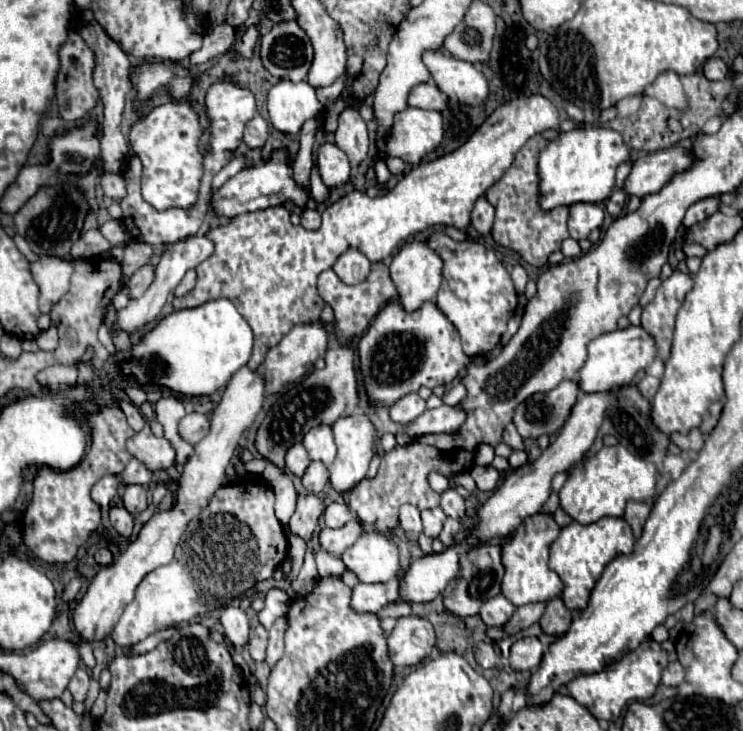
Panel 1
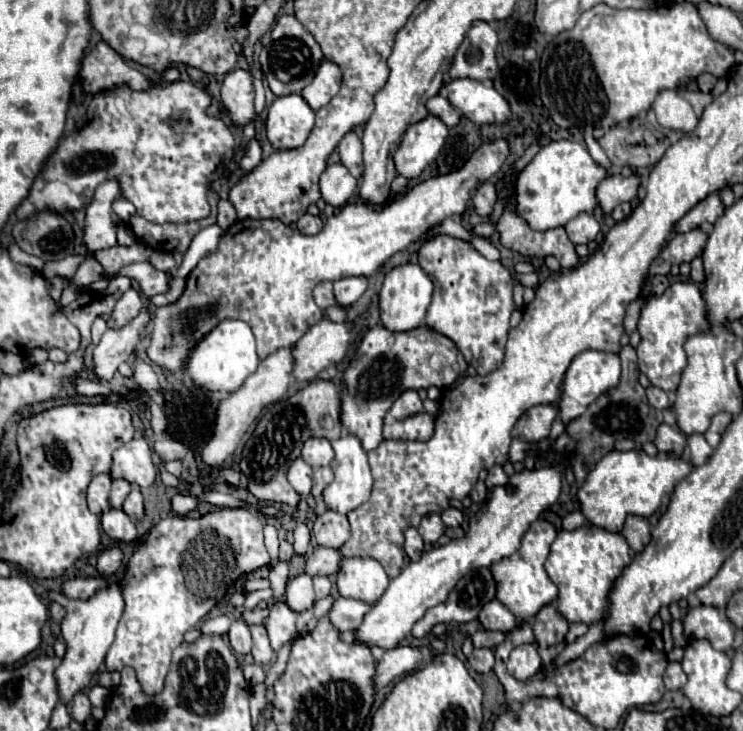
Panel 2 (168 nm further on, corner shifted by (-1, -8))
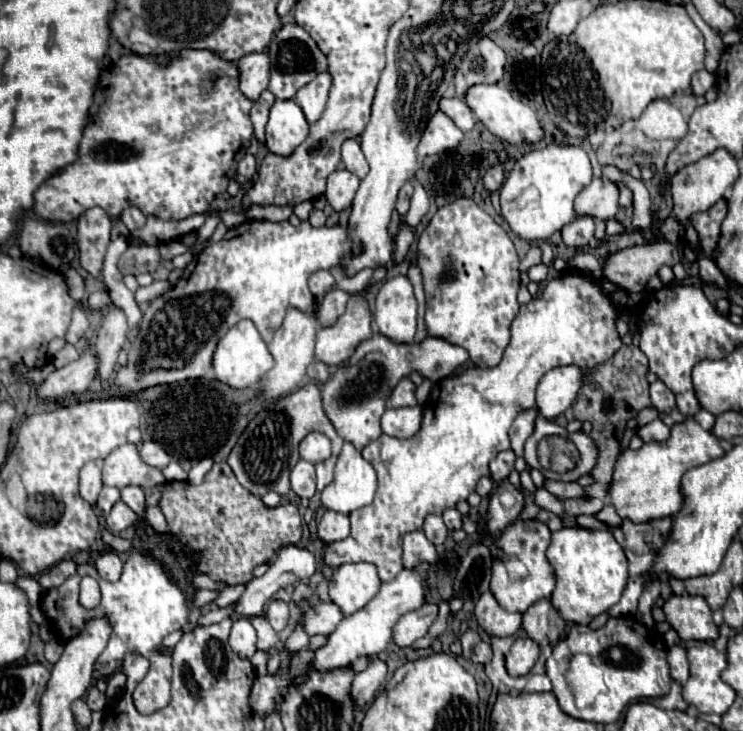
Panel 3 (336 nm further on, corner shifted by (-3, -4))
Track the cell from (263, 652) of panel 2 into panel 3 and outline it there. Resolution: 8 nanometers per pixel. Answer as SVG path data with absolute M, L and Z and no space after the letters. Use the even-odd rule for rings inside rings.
M253 616L251 624L257 630L257 648L259 650L271 650L277 644L277 632L271 628L271 624L263 616Z

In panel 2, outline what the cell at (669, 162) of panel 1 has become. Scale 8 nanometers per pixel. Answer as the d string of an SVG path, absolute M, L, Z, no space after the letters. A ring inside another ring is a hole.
M615 174L607 176L599 186L597 186L597 200L599 206L603 208L605 214L611 214L611 210L623 202L631 202L637 198L637 192L641 188L641 176L631 174L629 178Z

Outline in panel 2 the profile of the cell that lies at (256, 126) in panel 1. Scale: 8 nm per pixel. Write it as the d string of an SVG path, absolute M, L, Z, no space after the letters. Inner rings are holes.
M251 138L249 142L247 142L247 146L243 148L243 158L241 158L241 162L239 162L239 166L245 170L245 172L249 172L249 170L253 170L259 162L261 162L261 144L255 140L255 138Z

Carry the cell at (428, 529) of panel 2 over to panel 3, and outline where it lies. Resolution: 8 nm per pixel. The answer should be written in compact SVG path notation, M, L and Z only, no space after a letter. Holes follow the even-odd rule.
M427 516L425 518L425 524L423 524L423 534L435 544L435 546L441 546L445 540L447 540L447 536L449 536L449 530L445 528L445 524L443 524L443 518L441 516Z

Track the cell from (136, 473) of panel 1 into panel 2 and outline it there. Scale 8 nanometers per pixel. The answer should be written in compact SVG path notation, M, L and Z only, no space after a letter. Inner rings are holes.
M113 480L113 486L111 486L111 496L109 496L109 502L113 508L121 508L123 500L129 496L129 492L133 490L133 484L125 482L125 480Z

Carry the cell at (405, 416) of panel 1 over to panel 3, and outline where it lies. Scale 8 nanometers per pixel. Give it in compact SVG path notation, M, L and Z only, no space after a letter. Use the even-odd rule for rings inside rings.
M401 378L395 390L391 392L389 398L393 408L403 408L403 406L415 406L415 384L409 378Z

